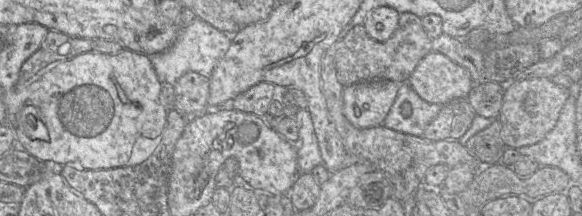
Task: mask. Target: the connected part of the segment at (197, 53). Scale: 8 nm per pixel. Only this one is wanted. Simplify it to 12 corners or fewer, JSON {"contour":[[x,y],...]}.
{"contour":[[196,18],[150,55],[161,83],[209,78],[232,36]]}

